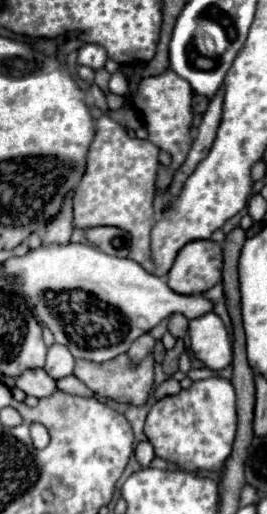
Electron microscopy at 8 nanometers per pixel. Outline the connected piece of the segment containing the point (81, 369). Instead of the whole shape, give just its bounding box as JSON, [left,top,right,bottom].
[75,352,153,406]

